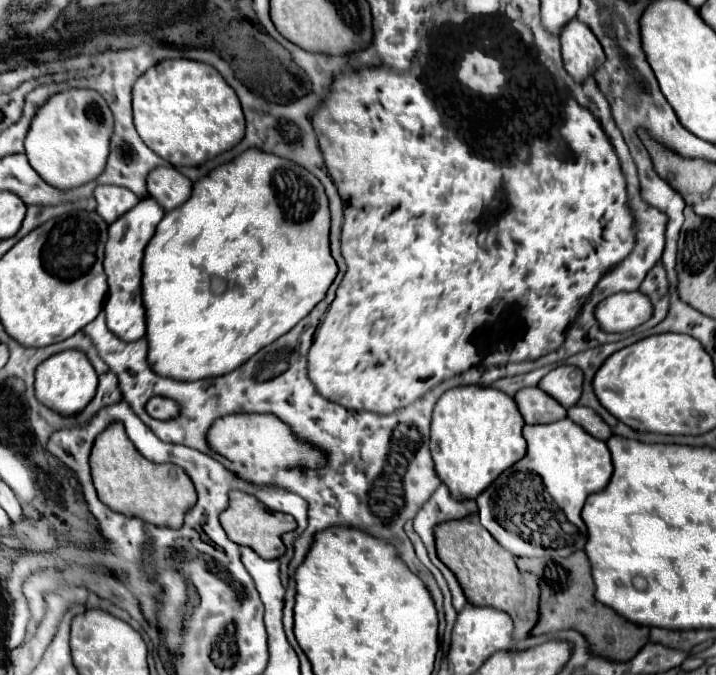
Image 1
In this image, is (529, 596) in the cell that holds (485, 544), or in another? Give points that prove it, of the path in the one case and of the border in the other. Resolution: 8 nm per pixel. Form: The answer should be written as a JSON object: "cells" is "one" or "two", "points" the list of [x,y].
{"cells":"one","points":[[506,573]]}

